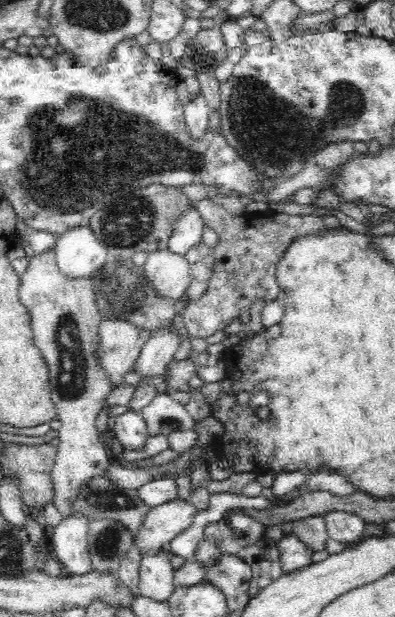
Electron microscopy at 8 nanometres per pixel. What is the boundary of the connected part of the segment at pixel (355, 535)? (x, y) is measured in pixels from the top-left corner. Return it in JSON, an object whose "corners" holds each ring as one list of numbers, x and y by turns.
{"corners":[[329,511,323,517,328,535,333,540,345,546,354,545,363,540,363,530,367,522,359,515,343,511]]}

